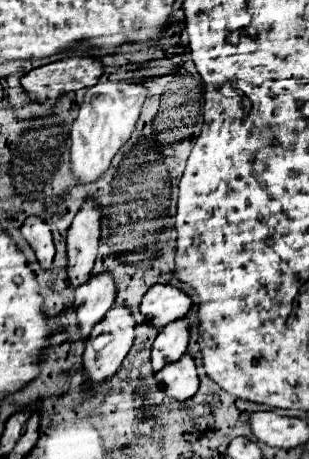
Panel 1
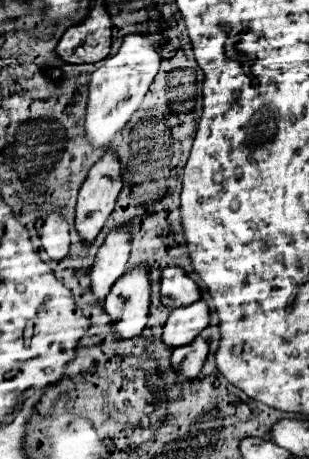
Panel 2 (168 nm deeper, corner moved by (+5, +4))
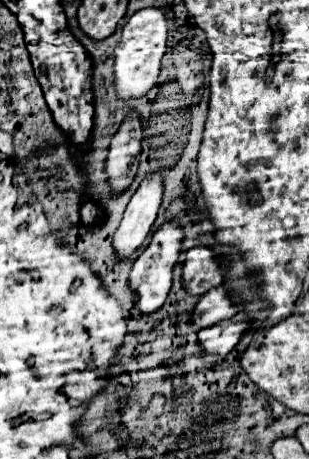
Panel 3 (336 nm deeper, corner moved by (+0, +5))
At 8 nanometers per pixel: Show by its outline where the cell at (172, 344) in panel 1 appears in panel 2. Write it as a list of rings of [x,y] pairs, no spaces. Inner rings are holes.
[[[199,300],[185,308],[175,308],[163,328],[163,342],[177,348],[189,344],[209,326],[209,306]]]

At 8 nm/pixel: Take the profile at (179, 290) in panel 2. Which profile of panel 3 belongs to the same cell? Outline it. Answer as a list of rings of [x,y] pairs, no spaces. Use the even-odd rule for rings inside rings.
[[[196,245],[186,251],[186,261],[182,263],[182,287],[190,295],[204,295],[212,287],[222,283],[222,273],[218,271],[218,261],[214,253],[204,245]]]

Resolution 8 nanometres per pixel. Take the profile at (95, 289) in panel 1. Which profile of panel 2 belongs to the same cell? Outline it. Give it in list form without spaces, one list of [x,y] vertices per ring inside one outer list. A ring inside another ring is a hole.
[[[125,228],[111,230],[105,242],[101,244],[95,256],[95,264],[91,268],[93,294],[97,298],[105,298],[109,286],[113,286],[113,282],[125,272],[129,252],[131,252],[131,230]]]

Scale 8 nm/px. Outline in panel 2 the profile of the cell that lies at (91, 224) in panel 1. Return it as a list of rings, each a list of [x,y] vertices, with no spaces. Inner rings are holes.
[[[105,152],[101,156],[101,160],[91,168],[83,188],[79,190],[79,200],[77,200],[77,216],[75,216],[75,226],[77,232],[83,236],[85,244],[91,244],[97,234],[101,232],[107,216],[113,212],[117,196],[123,188],[123,180],[121,180],[121,162],[117,158],[115,152]]]

